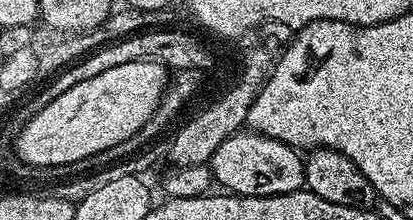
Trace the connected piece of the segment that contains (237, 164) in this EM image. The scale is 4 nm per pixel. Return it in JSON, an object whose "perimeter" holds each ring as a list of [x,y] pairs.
{"perimeter":[[[242,129],[225,141],[209,158],[207,164],[218,188],[235,195],[271,197],[295,193],[305,187],[305,161],[302,152],[283,141],[272,139],[260,131]]]}

